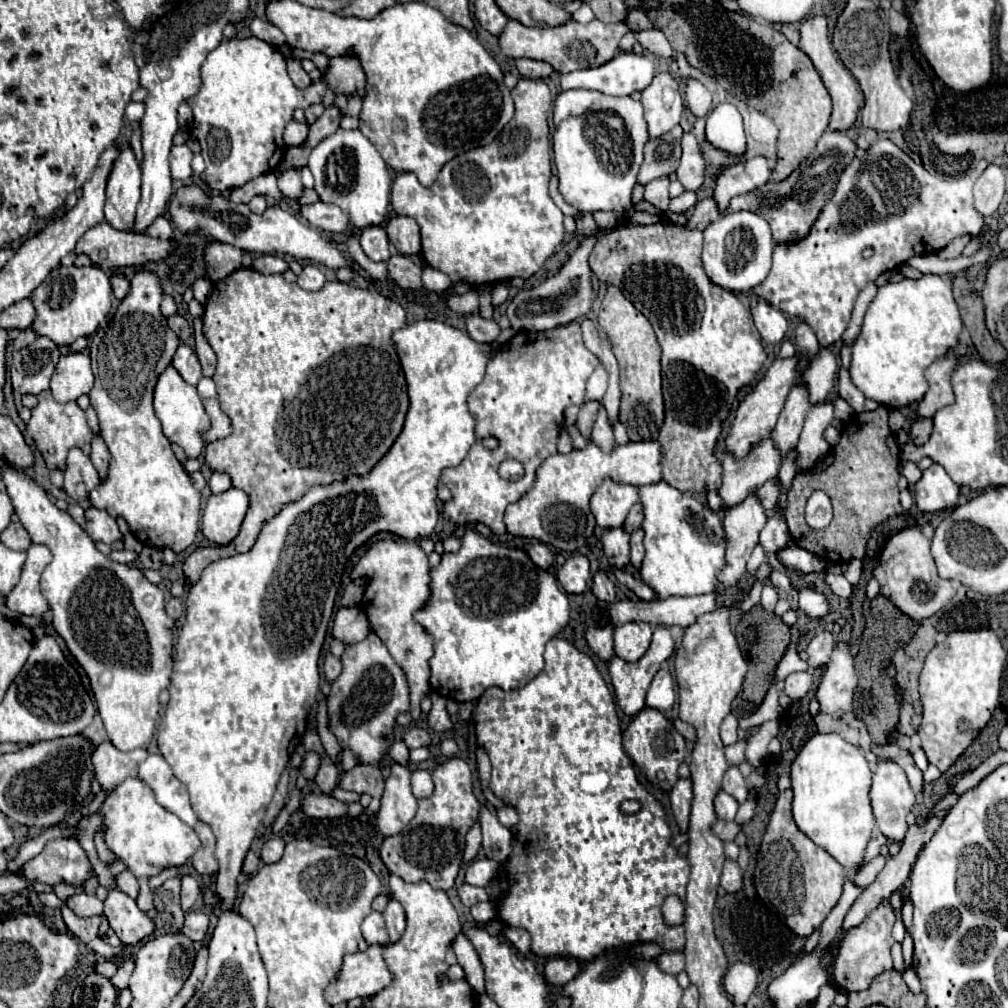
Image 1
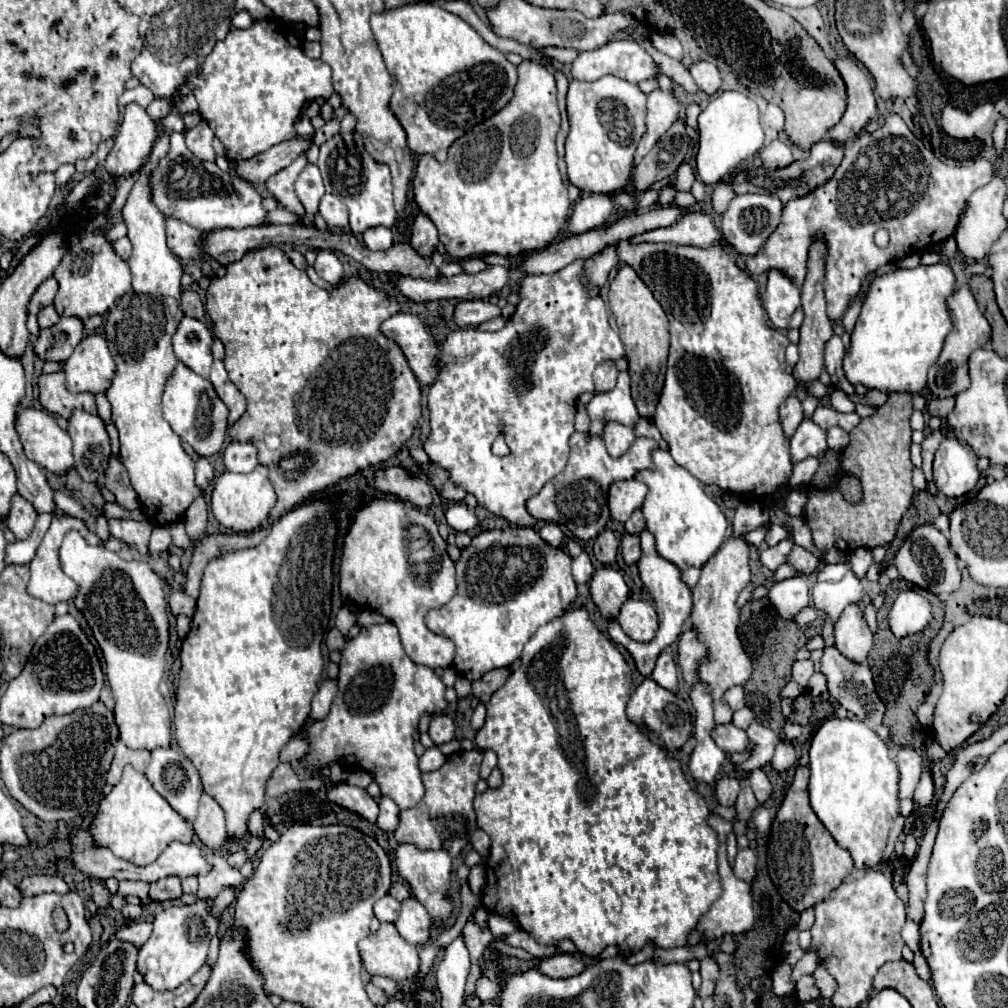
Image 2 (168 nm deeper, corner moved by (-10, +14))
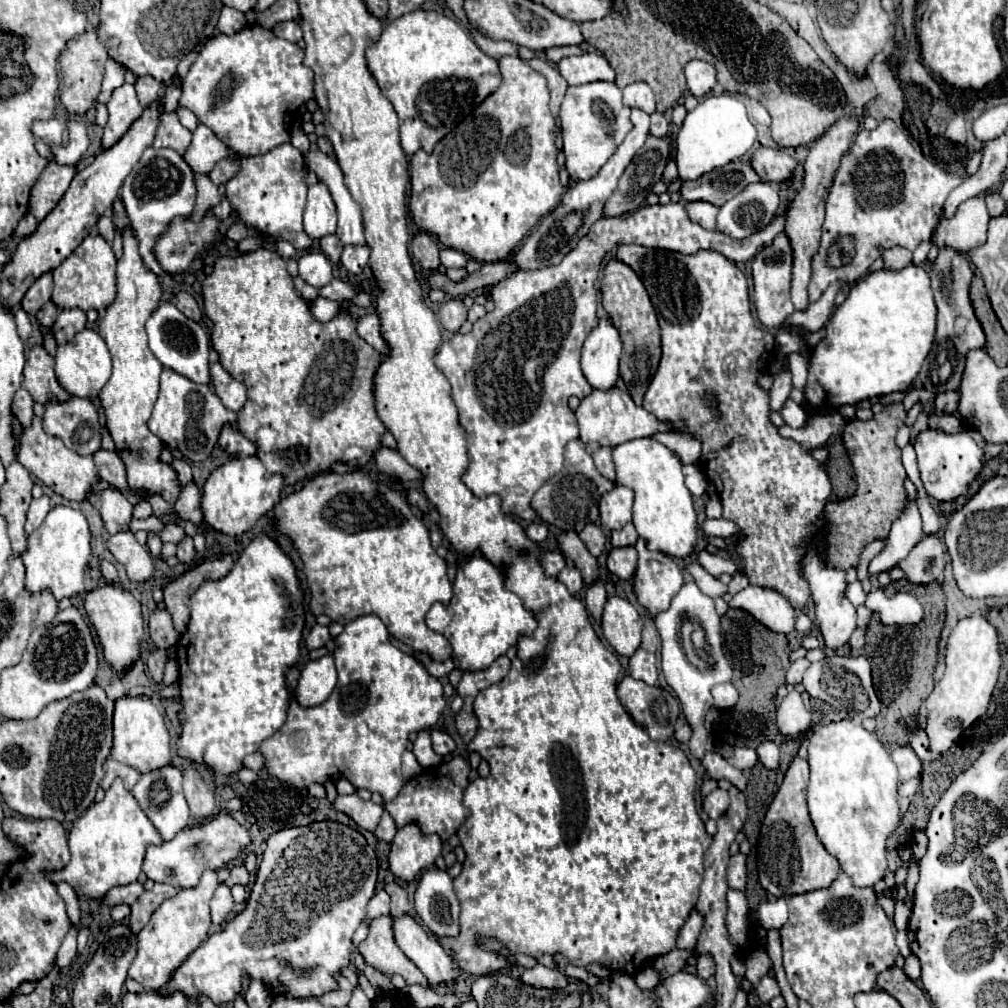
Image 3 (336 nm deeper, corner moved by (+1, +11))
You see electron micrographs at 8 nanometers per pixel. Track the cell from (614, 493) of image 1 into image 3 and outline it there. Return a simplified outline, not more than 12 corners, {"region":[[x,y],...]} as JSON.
{"region":[[614,485],[600,499],[604,529],[632,519],[634,491]]}

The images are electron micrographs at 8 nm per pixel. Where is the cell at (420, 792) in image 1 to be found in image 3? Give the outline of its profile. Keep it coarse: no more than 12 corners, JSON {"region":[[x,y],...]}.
{"region":[[420,731],[412,753],[424,769],[442,761],[432,749],[430,733]]}

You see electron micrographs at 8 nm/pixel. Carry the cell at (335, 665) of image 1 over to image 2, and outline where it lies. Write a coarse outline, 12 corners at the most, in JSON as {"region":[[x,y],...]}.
{"region":[[337,628],[327,632],[329,650],[343,650],[345,638]]}

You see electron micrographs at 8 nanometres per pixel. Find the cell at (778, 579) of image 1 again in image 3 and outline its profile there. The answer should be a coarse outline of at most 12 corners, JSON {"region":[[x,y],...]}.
{"region":[[698,553],[698,563],[710,575],[734,575],[738,561],[712,555]]}

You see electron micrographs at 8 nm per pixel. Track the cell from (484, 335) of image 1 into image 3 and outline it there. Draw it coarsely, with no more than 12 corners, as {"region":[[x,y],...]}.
{"region":[[462,299],[442,303],[438,319],[456,333],[468,319]]}

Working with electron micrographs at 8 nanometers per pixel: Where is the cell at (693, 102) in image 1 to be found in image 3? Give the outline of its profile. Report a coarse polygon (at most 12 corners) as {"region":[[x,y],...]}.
{"region":[[706,61],[686,65],[688,89],[704,97],[716,87],[716,69]]}

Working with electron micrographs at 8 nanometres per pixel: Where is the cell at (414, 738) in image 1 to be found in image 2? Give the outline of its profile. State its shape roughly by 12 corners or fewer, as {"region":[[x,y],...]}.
{"region":[[449,716],[431,718],[429,736],[435,744],[455,738],[455,726]]}

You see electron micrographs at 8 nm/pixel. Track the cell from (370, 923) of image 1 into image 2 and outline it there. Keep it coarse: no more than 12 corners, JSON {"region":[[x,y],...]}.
{"region":[[391,894],[375,902],[379,922],[395,922],[401,904]]}

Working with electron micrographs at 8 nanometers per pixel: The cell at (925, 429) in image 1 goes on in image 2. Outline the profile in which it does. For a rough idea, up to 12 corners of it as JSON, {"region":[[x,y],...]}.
{"region":[[955,398],[931,400],[929,414],[945,420]]}

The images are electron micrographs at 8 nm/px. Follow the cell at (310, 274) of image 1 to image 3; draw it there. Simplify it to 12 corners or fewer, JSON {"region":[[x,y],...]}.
{"region":[[322,251],[298,259],[300,277],[320,289],[332,281],[330,259]]}

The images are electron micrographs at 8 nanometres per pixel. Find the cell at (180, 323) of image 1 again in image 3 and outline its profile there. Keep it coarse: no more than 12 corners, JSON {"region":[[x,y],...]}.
{"region":[[190,293],[174,295],[172,303],[192,321],[202,313]]}

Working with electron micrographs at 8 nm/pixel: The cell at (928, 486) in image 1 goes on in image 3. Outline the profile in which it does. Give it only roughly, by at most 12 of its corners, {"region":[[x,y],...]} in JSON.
{"region":[[968,433],[918,435],[924,489],[936,501],[964,495],[984,451]]}

